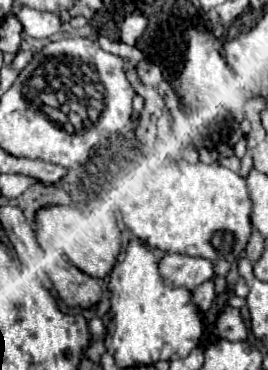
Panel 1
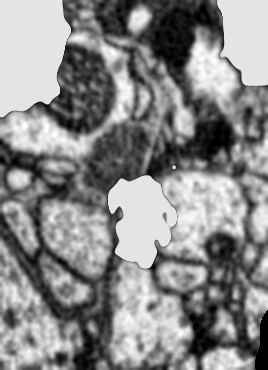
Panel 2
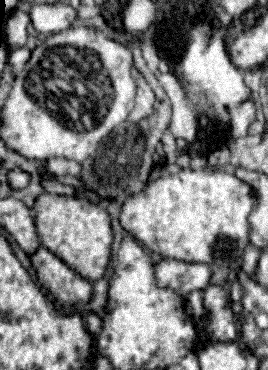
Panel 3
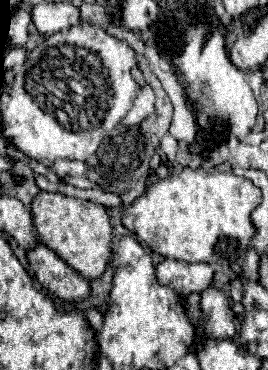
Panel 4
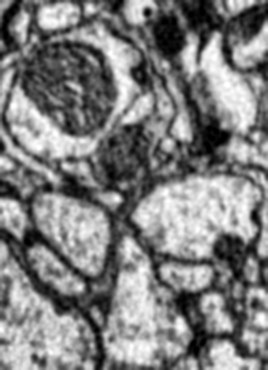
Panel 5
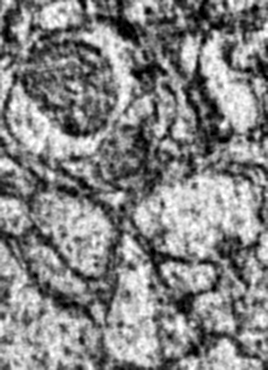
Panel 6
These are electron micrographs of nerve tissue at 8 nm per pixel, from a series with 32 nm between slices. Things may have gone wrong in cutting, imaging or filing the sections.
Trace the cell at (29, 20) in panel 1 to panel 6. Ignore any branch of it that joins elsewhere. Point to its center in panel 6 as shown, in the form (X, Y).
(66, 12)

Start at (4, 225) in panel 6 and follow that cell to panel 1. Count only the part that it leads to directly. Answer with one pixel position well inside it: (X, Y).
(18, 228)

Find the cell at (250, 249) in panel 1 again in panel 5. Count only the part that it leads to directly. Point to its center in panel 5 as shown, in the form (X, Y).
(251, 273)

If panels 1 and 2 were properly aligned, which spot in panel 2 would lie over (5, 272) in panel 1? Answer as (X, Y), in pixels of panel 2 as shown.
(8, 265)

